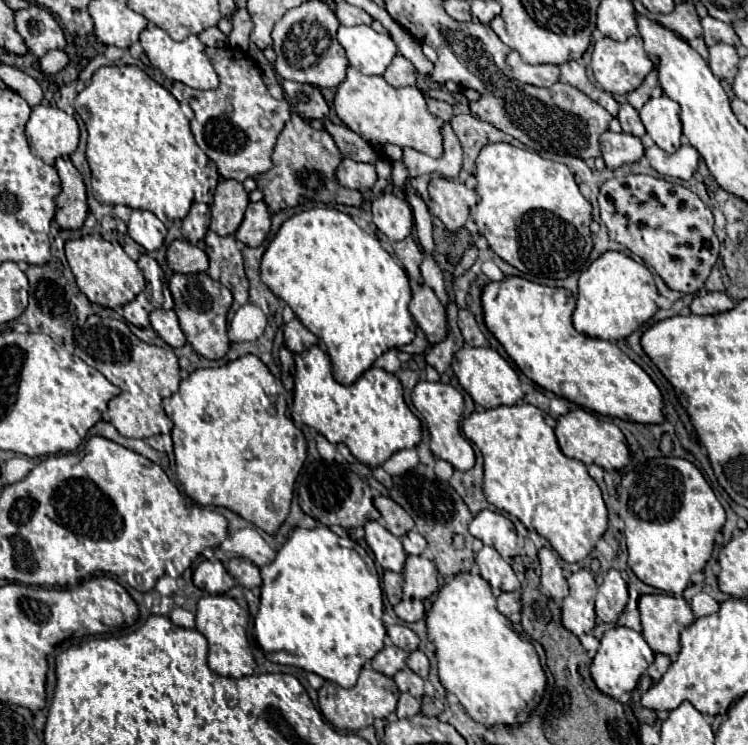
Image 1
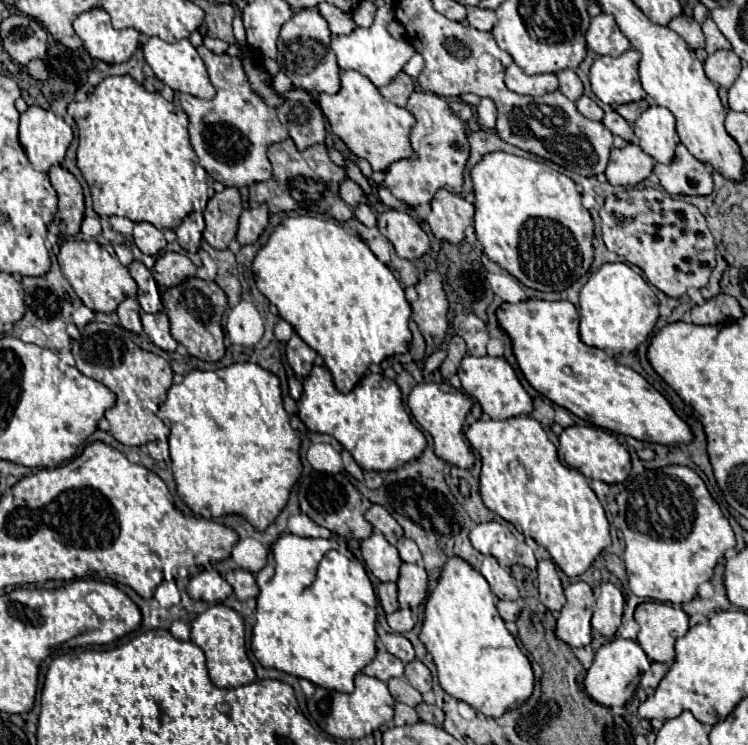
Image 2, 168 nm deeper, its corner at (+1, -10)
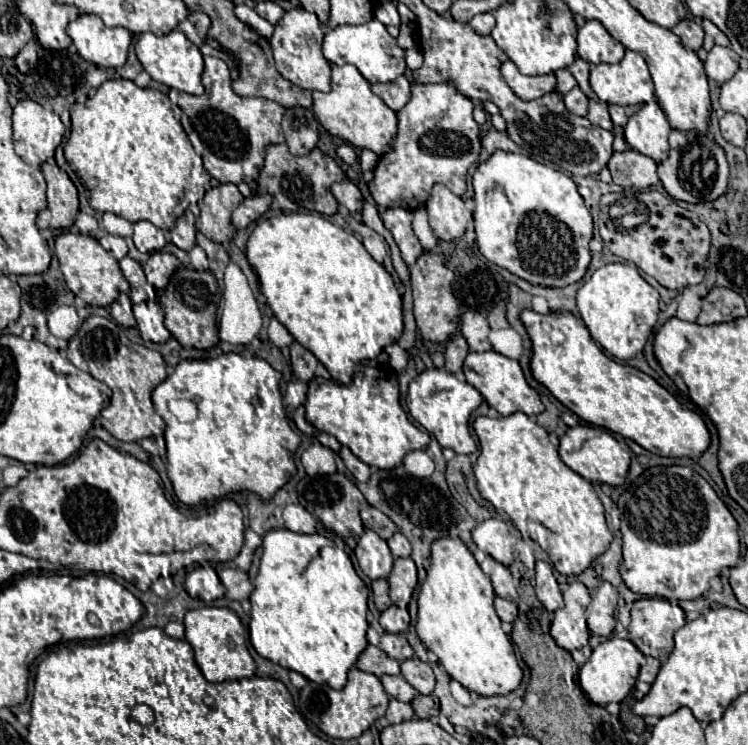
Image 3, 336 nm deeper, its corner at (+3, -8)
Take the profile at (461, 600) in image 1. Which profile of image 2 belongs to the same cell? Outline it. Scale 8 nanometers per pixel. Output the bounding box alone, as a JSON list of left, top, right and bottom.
[420,558,534,716]

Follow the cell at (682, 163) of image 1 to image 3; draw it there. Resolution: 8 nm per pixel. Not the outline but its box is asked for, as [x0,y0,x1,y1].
[658,130,730,204]

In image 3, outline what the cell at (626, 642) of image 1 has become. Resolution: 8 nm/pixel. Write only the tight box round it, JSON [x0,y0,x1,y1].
[580,636,644,706]

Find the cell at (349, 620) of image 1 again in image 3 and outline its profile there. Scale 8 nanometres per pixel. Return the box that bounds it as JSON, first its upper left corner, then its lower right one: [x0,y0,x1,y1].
[250,528,369,690]

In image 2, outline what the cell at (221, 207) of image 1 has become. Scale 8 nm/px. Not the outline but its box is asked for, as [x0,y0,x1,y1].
[204,188,242,248]

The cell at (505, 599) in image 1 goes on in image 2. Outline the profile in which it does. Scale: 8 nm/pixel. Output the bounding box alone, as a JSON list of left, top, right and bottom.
[498,602,520,622]

